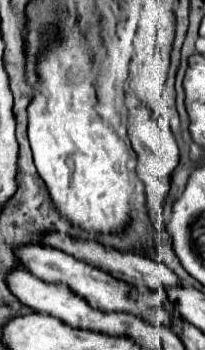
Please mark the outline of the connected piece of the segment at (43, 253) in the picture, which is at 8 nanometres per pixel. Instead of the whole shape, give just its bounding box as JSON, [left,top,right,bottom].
[23,250,183,330]

